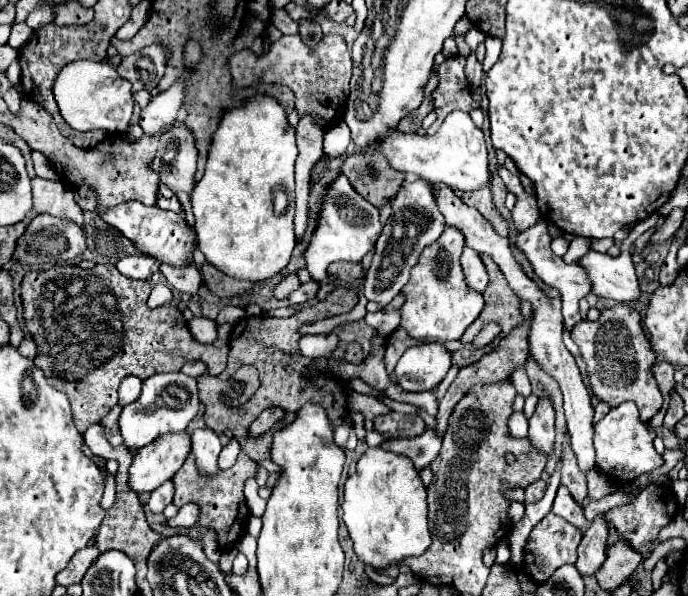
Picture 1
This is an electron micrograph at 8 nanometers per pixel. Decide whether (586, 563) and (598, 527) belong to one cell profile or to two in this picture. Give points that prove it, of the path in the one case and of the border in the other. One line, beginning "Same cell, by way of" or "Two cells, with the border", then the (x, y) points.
Same cell, by way of (592, 546)

